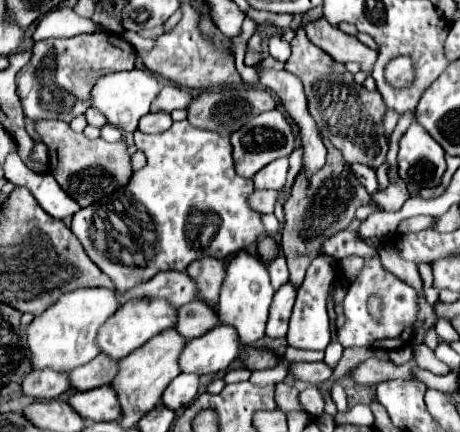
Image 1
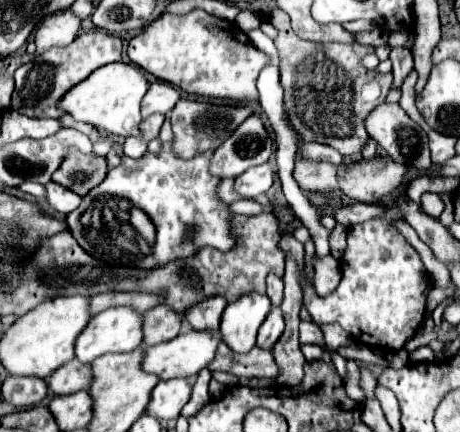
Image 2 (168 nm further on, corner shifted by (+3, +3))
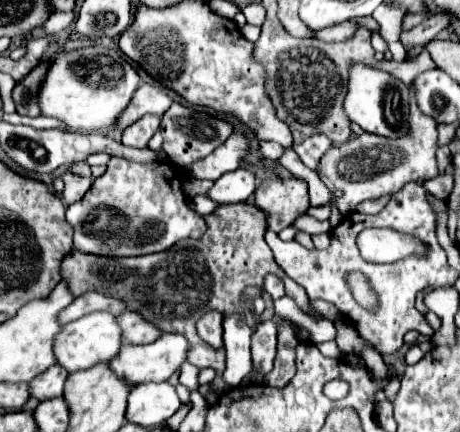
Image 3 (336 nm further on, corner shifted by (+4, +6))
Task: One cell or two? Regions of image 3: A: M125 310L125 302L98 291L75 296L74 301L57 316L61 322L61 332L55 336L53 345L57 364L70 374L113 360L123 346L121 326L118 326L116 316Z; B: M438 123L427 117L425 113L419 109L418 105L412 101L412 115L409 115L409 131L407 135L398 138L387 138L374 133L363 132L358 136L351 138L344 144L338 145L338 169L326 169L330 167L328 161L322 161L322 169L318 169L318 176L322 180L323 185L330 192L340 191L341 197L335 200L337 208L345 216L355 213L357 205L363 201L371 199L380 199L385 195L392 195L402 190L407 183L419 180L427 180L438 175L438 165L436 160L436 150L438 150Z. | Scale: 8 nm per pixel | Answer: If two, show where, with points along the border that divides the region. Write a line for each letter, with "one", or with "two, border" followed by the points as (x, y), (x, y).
A: two, border (115, 316), (110, 312), (99, 310), (89, 312), (61, 326)
B: one

